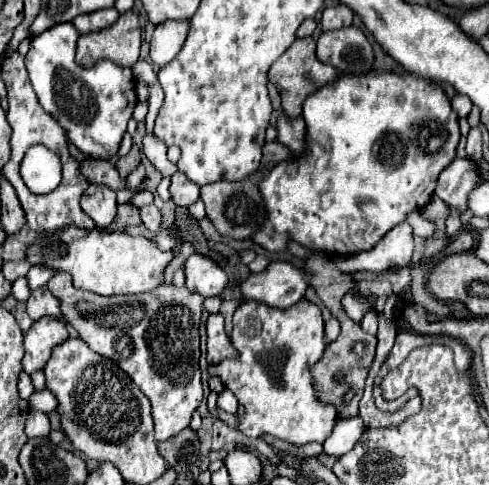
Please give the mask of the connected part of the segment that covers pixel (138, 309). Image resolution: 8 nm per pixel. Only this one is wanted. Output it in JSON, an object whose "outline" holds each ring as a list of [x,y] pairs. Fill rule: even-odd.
{"outline":[[[54,273],[54,277],[48,281],[48,289],[52,295],[60,299],[60,311],[64,319],[78,331],[80,339],[96,353],[102,353],[104,357],[118,363],[132,381],[142,389],[142,393],[152,403],[152,417],[156,425],[156,441],[166,441],[186,429],[190,425],[192,413],[198,409],[202,401],[202,383],[200,383],[200,337],[198,337],[198,325],[202,315],[202,301],[204,297],[198,293],[188,291],[186,287],[172,287],[168,283],[162,283],[162,287],[142,293],[142,295],[130,295],[130,297],[100,297],[90,291],[76,289],[72,285],[72,279],[68,273]]]}

